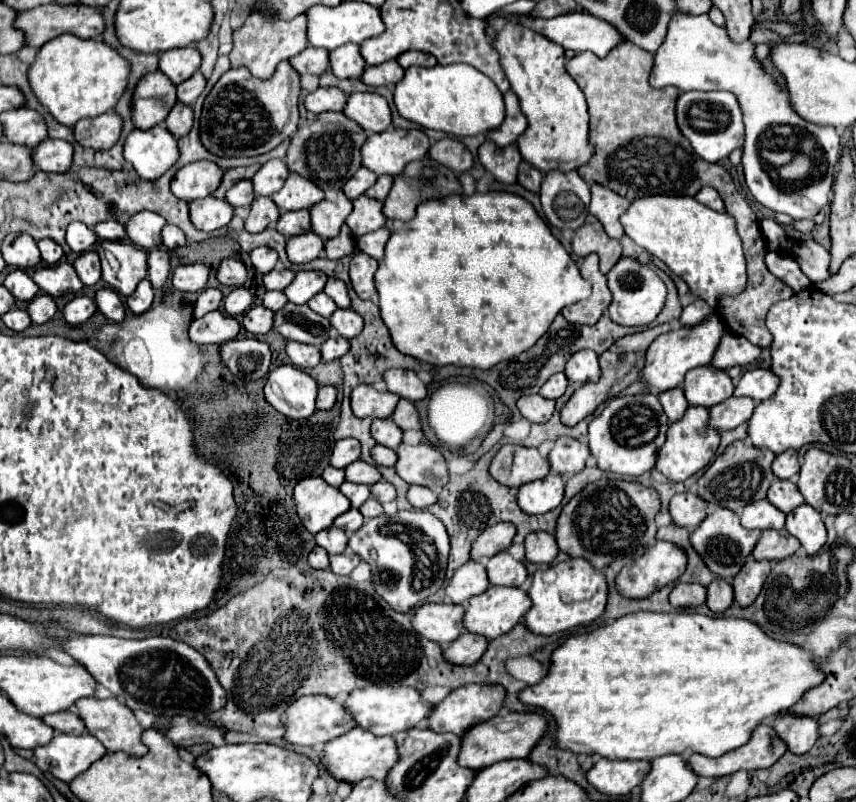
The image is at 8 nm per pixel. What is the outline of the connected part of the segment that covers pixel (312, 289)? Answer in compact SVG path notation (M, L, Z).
M301 270L295 274L291 286L287 286L285 294L293 304L307 304L317 292L325 288L327 276L319 270Z

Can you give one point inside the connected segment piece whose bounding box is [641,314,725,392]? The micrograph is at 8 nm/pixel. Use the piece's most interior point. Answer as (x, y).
(668, 359)

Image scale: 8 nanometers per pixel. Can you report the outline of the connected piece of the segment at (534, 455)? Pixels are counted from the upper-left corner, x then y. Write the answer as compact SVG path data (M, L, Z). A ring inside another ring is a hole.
M505 444L495 454L489 474L509 488L519 488L527 482L545 478L549 474L549 460L543 458L537 448Z

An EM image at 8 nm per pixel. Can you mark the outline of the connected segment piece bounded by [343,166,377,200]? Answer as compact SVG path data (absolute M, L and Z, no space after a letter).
M361 166L361 168L357 170L357 174L353 174L353 178L349 178L349 182L345 184L343 192L345 192L351 200L355 200L355 198L359 198L361 194L365 194L365 190L367 190L369 186L373 186L375 180L377 180L377 176L375 176L369 168Z

